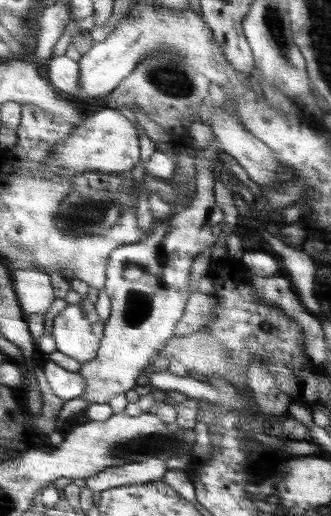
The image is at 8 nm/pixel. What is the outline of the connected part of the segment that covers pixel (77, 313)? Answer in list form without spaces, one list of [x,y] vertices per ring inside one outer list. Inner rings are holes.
[[[85,296],[80,303],[68,304],[54,317],[50,333],[56,342],[57,350],[64,355],[75,358],[80,364],[96,358],[105,331],[105,324],[98,316],[94,304],[88,301]]]

